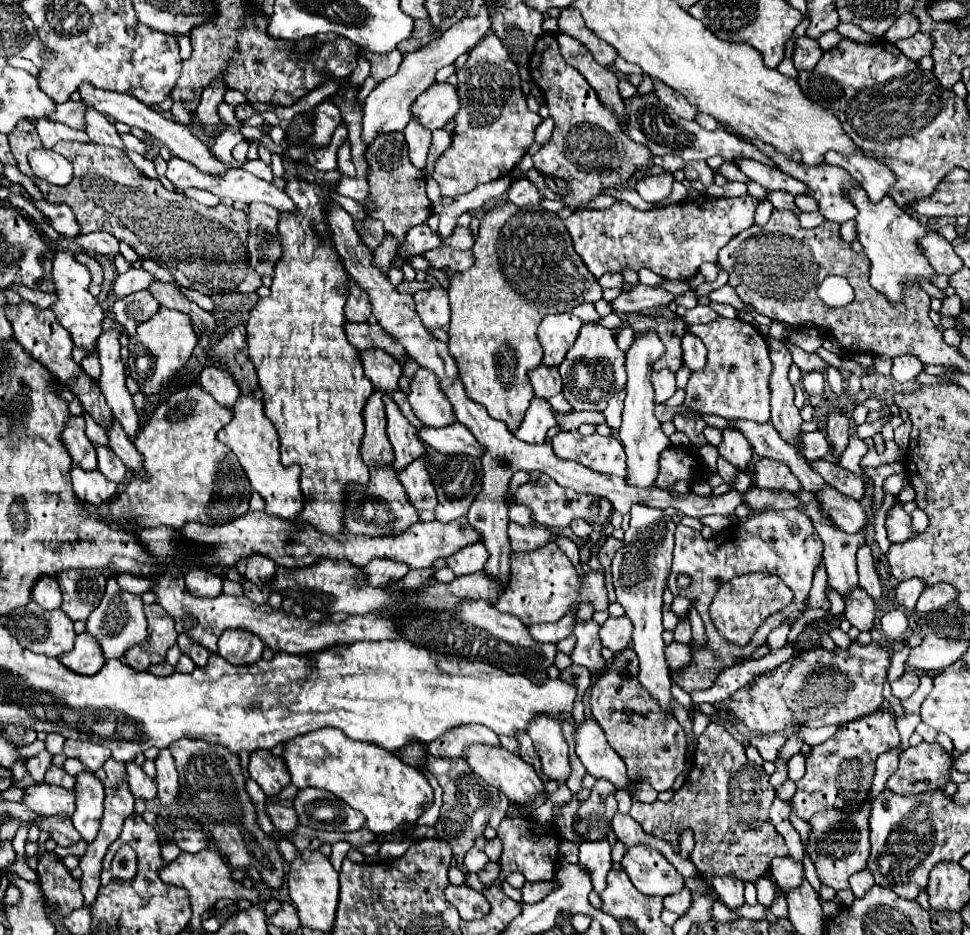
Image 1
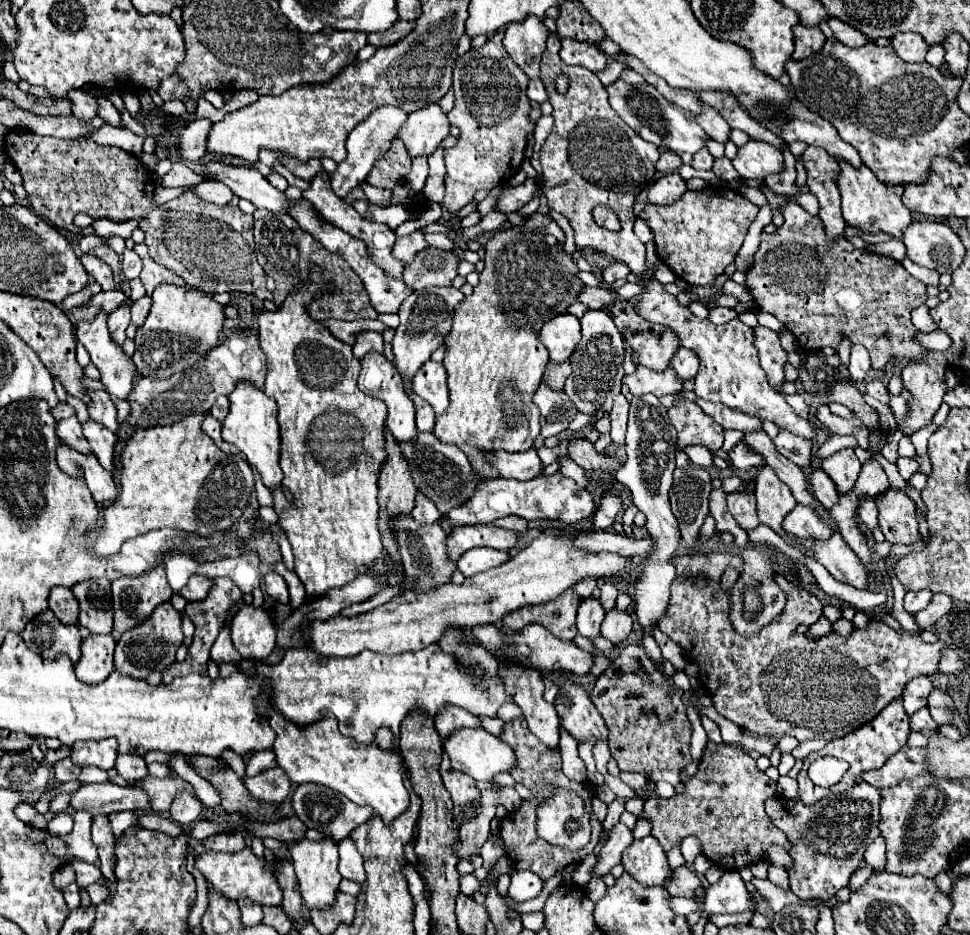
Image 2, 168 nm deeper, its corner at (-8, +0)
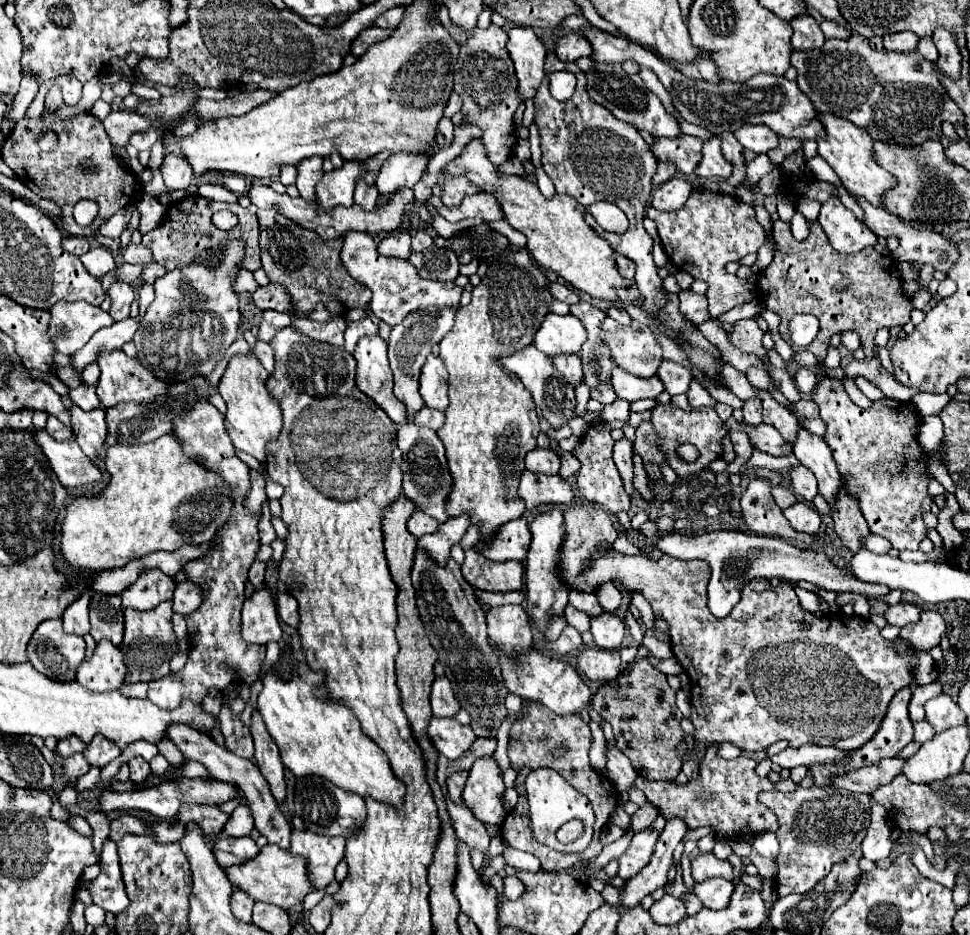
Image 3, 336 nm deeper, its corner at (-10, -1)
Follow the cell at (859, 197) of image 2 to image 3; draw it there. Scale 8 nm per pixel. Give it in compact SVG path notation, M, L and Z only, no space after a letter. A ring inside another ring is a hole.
M817 115L819 121L825 125L827 139L819 139L819 155L829 163L829 167L839 175L843 187L849 191L849 195L859 201L867 199L873 207L885 209L883 207L883 195L895 187L895 179L889 171L879 167L875 163L875 149L873 149L873 139L867 131L859 129L853 123L847 123L847 119L835 117L835 115Z

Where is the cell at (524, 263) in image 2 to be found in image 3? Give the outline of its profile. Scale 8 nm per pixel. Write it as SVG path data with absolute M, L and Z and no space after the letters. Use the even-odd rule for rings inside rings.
M527 249L511 251L507 257L489 265L481 283L473 289L471 303L457 311L453 329L439 343L441 359L449 371L449 407L445 411L445 425L437 435L447 449L449 471L455 479L453 491L447 499L447 513L451 517L461 515L463 511L471 513L471 523L481 523L481 541L491 539L497 527L521 517L525 511L523 501L517 497L517 487L523 473L525 453L537 447L537 435L541 429L531 393L519 383L517 375L499 367L499 359L503 355L515 355L533 343L535 333L549 313L549 301L553 301L547 283L551 281L545 271L533 263Z

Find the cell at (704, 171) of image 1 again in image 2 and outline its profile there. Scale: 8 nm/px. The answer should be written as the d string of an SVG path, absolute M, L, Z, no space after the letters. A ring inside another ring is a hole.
M701 148L697 154L693 154L691 166L697 170L711 170L713 168L713 156L709 154L707 148Z

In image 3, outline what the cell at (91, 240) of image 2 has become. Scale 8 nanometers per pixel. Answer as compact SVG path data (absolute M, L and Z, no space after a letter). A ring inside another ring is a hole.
M67 237L63 241L63 249L79 257L79 255L83 255L83 253L89 251L89 241L85 237Z

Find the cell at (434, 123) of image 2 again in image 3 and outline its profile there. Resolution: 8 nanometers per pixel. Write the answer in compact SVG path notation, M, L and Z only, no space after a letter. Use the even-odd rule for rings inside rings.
M407 151L391 153L377 175L379 193L391 195L399 187L413 187L427 171L427 165L429 159L423 159L423 155L407 155Z

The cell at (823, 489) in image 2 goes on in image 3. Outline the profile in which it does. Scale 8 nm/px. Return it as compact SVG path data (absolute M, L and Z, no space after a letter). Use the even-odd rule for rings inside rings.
M799 465L791 471L791 485L793 485L793 491L795 495L799 495L801 499L805 501L813 501L813 497L819 493L817 491L817 481L815 481L815 475L811 475L811 471L807 471L807 467Z

